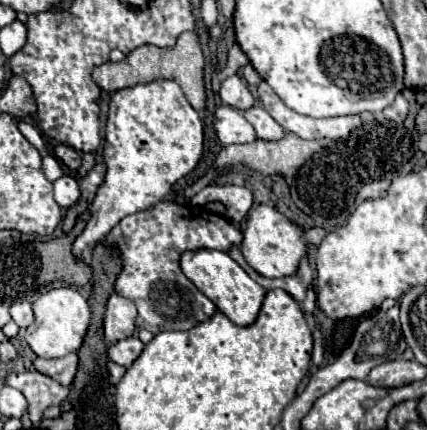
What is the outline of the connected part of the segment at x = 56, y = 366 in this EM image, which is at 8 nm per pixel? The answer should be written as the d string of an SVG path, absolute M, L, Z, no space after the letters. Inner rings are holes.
M72 352L72 354L64 356L64 358L54 358L54 360L36 358L36 360L32 362L32 366L34 366L38 372L54 378L54 380L60 382L62 386L70 386L72 380L74 380L74 376L76 376L78 356Z

